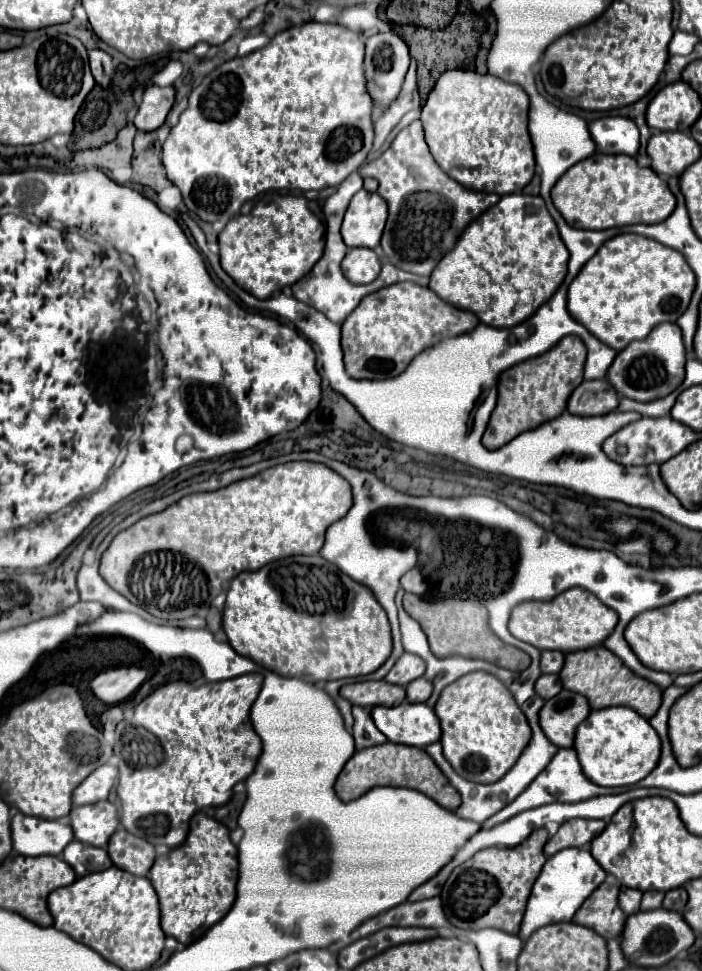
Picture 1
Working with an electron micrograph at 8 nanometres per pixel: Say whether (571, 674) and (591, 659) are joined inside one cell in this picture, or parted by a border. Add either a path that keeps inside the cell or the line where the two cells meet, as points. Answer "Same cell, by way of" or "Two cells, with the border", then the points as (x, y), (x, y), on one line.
Same cell, by way of (575, 659)

